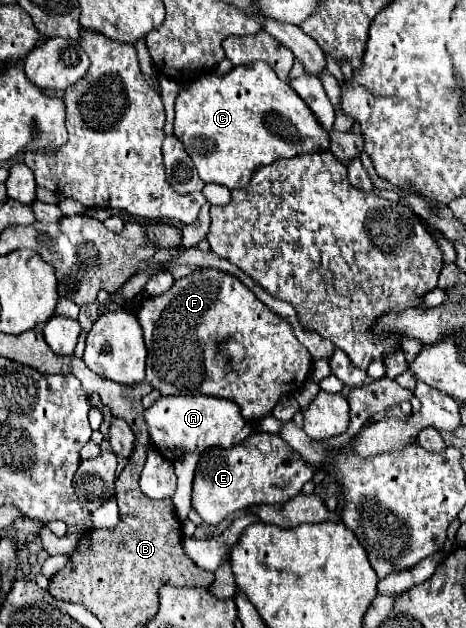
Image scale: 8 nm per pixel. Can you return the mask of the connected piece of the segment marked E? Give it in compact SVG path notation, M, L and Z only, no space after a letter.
M254 432L230 450L214 446L200 454L192 486L192 506L204 522L220 524L228 514L252 504L286 504L302 492L302 486L314 476L314 472L316 470L294 454L278 434Z

